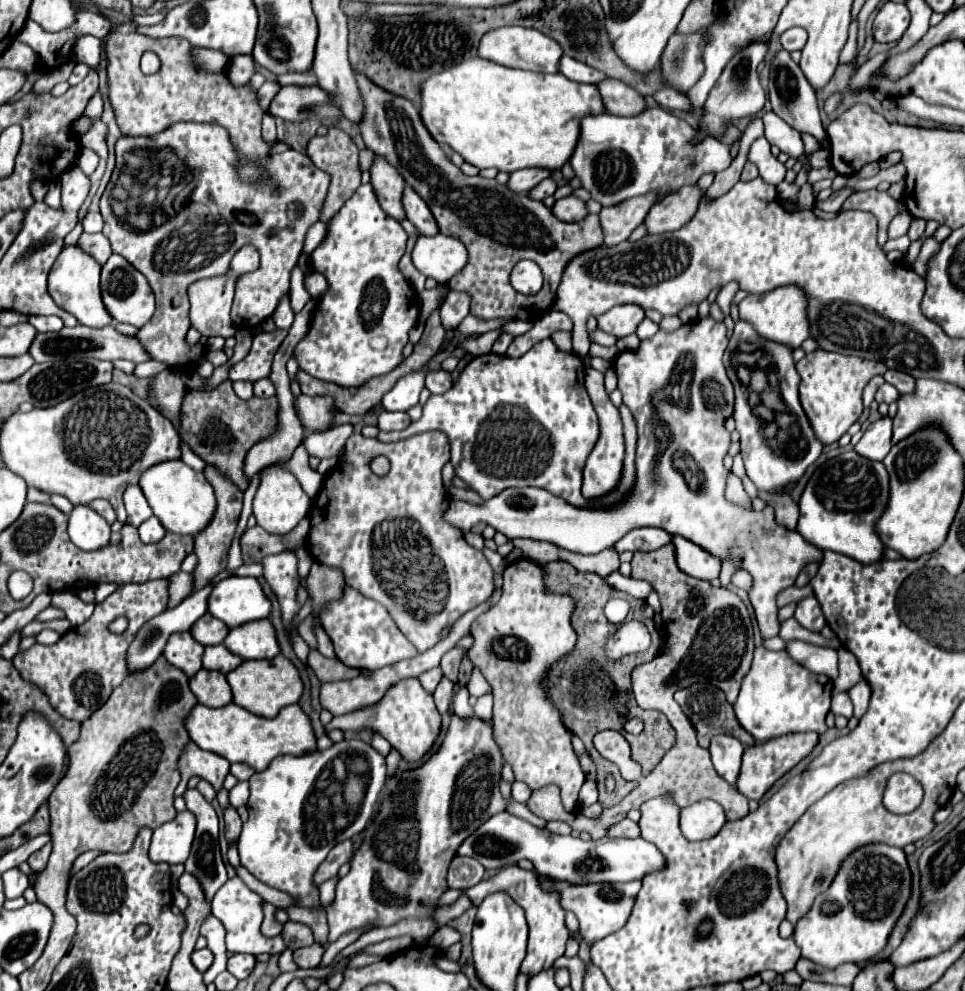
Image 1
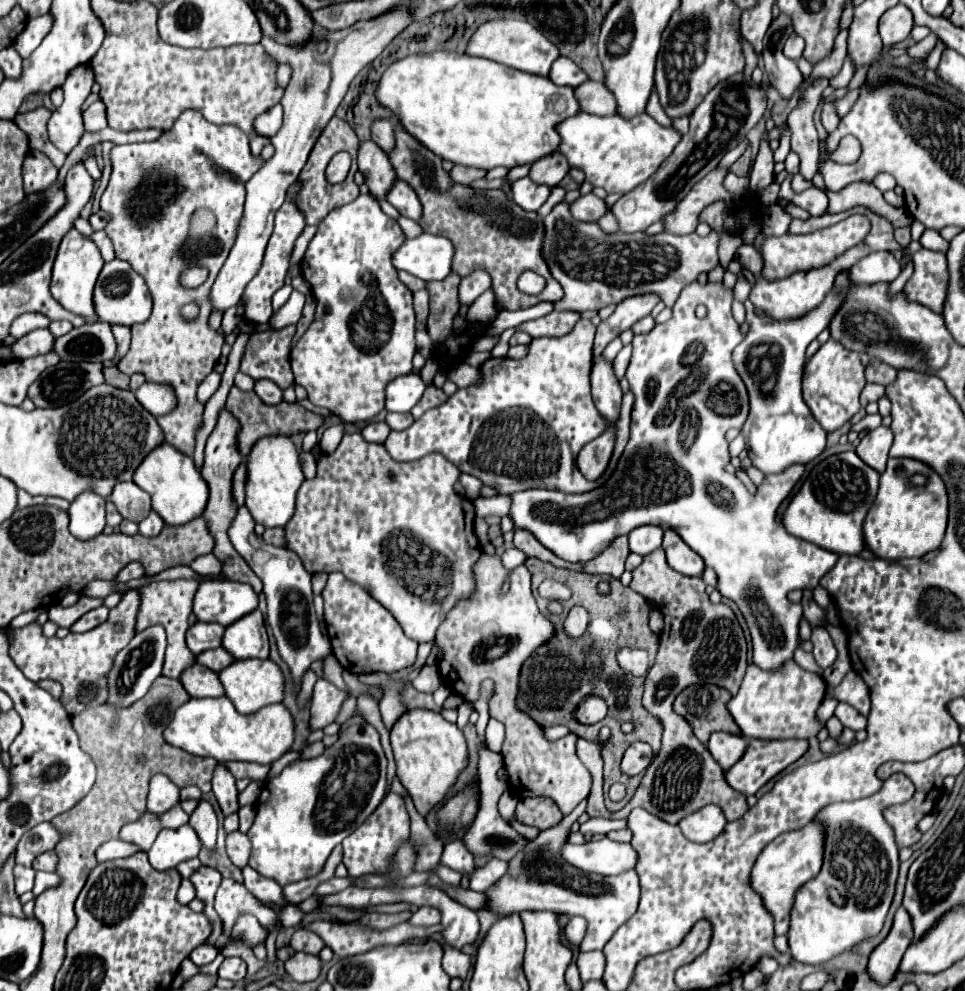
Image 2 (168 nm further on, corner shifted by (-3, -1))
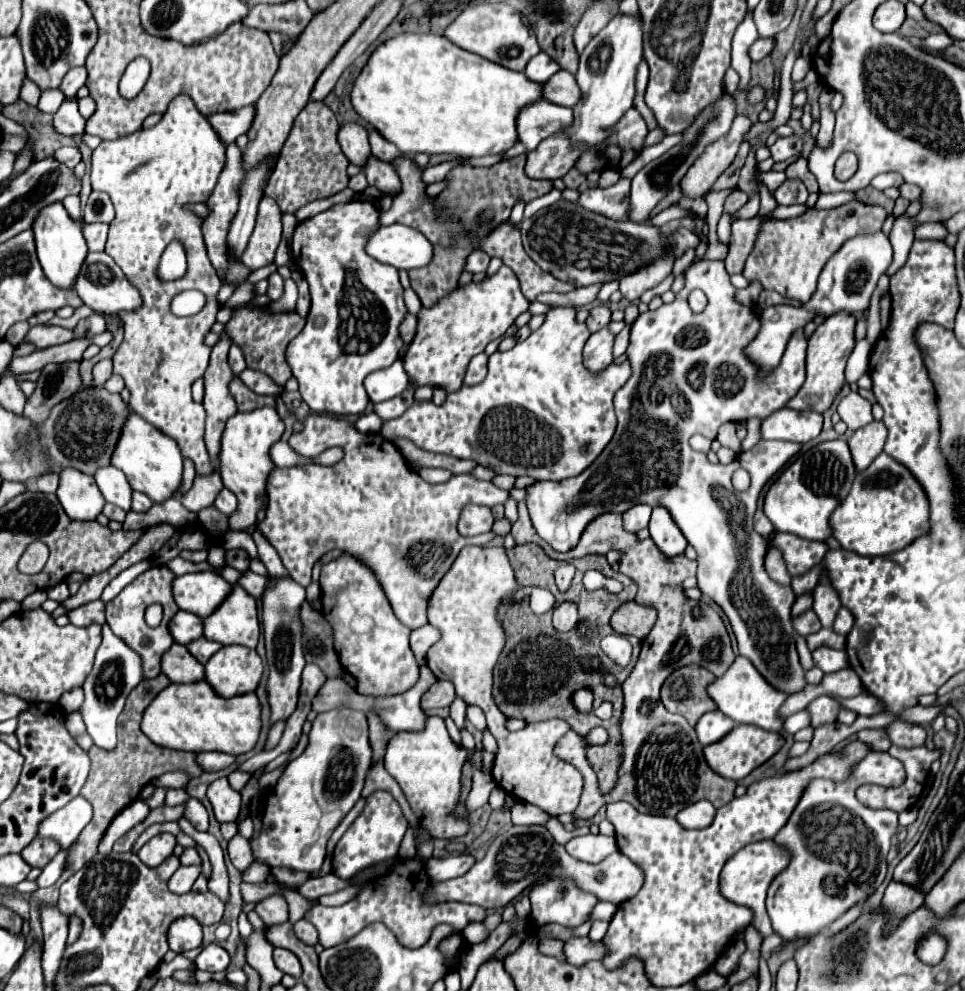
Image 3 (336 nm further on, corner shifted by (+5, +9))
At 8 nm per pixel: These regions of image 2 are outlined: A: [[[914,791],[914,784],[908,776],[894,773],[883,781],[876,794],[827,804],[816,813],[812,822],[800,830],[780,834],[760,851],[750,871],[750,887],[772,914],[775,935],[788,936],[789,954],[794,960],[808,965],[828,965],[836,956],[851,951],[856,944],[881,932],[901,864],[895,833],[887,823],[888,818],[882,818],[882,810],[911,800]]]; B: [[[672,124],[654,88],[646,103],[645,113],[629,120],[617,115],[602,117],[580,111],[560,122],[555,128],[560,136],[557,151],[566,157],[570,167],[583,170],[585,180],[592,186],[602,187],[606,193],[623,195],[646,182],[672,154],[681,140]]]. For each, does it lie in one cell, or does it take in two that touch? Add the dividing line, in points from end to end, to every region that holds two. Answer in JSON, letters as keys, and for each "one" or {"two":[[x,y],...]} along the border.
{"A":{"two":[[813,821],[816,820],[823,828],[822,862],[819,871],[792,896],[787,934]]},"B":{"two":[[645,113],[661,125],[671,127]]}}

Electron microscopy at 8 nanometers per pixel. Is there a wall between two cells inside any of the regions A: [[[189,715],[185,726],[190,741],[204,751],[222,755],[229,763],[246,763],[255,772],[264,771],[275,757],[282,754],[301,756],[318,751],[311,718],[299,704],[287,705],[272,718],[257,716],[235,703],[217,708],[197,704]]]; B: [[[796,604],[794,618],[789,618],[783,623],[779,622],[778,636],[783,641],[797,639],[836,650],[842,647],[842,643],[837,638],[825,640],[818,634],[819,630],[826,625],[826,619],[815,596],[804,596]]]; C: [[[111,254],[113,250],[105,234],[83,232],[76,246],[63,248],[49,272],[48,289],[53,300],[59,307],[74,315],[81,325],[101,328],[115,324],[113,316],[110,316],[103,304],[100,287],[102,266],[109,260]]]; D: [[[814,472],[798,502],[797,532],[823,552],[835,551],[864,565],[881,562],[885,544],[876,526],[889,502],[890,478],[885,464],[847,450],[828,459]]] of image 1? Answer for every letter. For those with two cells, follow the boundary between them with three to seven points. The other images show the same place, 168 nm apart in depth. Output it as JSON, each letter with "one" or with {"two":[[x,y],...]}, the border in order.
{"A":"one","B":{"two":[[794,617],[802,626],[817,632]]},"C":{"two":[[76,246],[86,251],[101,266]]},"D":"one"}

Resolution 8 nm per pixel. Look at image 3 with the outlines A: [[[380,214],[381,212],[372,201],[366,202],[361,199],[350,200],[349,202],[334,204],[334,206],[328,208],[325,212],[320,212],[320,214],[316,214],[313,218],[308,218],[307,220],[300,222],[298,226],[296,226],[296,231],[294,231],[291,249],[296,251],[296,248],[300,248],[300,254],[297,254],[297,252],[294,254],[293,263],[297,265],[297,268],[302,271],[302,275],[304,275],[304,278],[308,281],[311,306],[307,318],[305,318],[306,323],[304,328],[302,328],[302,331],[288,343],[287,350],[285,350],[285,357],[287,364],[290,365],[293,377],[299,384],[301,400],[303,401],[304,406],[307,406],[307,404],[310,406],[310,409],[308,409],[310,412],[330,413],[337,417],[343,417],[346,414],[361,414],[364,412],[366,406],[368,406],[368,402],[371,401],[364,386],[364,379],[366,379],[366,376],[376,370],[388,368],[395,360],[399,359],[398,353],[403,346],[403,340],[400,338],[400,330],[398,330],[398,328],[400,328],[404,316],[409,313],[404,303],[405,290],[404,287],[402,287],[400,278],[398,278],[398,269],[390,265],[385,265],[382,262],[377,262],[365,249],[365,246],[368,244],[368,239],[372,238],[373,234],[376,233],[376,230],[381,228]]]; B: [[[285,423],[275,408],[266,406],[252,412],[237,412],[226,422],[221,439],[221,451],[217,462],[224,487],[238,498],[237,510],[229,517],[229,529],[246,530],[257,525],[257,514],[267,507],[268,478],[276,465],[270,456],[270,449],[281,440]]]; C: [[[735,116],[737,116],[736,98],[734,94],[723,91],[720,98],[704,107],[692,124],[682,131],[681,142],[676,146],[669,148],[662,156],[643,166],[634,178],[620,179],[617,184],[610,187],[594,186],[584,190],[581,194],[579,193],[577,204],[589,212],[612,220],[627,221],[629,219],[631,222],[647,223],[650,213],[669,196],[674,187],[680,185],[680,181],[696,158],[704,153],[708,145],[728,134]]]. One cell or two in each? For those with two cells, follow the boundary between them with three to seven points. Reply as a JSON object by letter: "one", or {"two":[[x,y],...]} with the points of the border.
{"A":"one","B":"one","C":{"two":[[631,179],[626,211],[627,218]]}}

